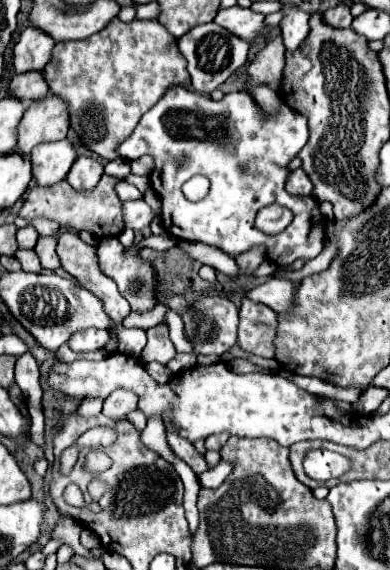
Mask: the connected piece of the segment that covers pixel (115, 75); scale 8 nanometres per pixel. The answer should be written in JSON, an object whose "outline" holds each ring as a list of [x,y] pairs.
{"outline":[[[113,19],[103,31],[81,39],[81,41],[59,41],[53,47],[53,57],[45,65],[43,75],[49,89],[63,97],[69,105],[71,127],[79,133],[83,145],[93,153],[101,155],[107,161],[119,159],[117,147],[131,135],[137,127],[141,115],[159,101],[169,85],[181,85],[187,77],[185,61],[179,57],[177,39],[169,37],[169,33],[159,25],[159,21],[131,21],[123,23],[121,19]]]}

